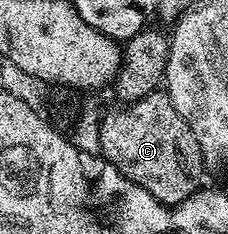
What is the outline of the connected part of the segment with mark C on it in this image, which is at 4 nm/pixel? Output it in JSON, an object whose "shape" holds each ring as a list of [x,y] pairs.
{"shape":[[[161,89],[152,91],[122,111],[125,111],[122,115],[104,116],[100,120],[100,154],[115,165],[123,177],[132,179],[168,208],[191,198],[198,190],[200,183],[197,182],[203,172],[199,142],[183,117],[175,111],[166,92]]]}

